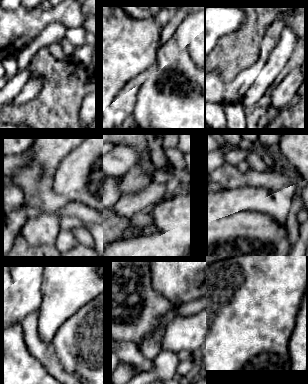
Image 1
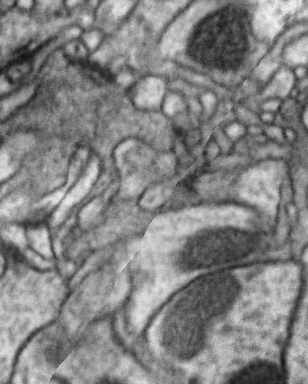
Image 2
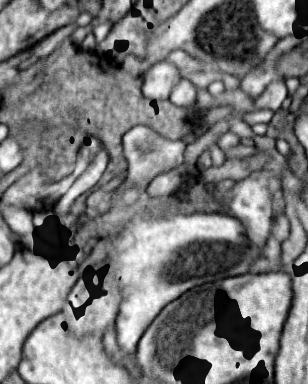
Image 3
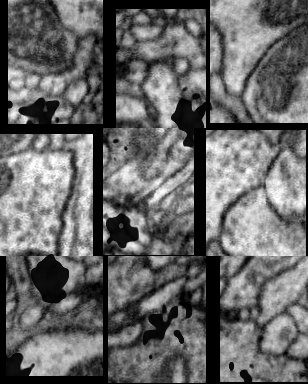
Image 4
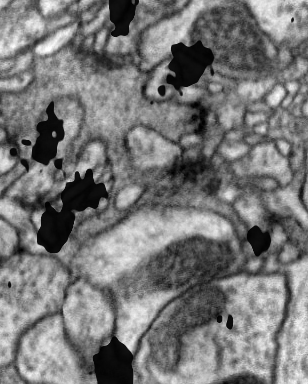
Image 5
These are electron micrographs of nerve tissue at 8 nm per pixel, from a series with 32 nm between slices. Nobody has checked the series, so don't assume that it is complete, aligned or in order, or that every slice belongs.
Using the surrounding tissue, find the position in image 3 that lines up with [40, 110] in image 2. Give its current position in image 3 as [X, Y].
[48, 98]

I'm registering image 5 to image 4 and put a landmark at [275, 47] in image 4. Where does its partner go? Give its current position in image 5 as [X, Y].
[168, 308]

